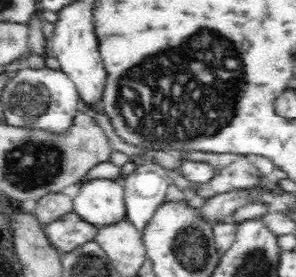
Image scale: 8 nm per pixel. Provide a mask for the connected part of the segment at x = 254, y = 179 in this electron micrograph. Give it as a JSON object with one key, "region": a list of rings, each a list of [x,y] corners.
{"region":[[[244,156],[234,160],[232,164],[219,170],[210,181],[201,183],[194,192],[204,199],[212,198],[216,194],[230,192],[240,188],[252,188],[260,184],[260,178],[265,176],[254,166],[248,164]]]}

